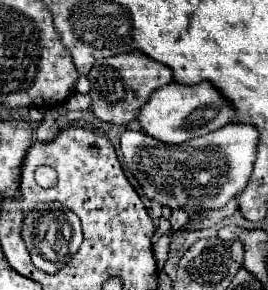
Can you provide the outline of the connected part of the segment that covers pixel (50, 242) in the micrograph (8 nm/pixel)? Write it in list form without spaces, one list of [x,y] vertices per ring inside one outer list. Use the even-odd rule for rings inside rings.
[[[43,204],[43,206],[39,206],[39,210],[33,210],[31,214],[27,214],[21,236],[31,254],[31,262],[35,264],[37,270],[41,270],[45,274],[59,272],[67,264],[67,260],[71,260],[71,256],[75,256],[75,252],[79,250],[79,246],[83,242],[81,226],[77,224],[77,218],[73,216],[73,212],[67,206],[53,206],[53,204]]]

